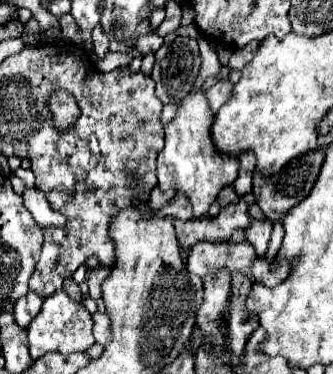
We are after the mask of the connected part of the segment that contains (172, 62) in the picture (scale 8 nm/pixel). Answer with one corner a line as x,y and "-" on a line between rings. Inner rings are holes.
176,35
172,41
166,41
156,53
156,63
152,71
152,79
156,83
156,95
162,103
180,103
192,89
194,79
198,77
200,71
200,51
198,51
198,41
192,37
180,37

